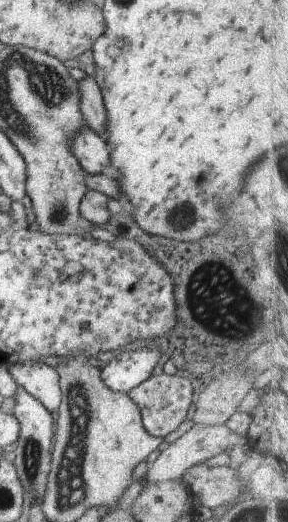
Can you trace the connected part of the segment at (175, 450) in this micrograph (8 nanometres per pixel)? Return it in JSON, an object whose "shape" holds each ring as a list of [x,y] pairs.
{"shape":[[[193,423],[191,428],[175,442],[171,442],[151,466],[151,473],[156,480],[171,480],[179,476],[181,472],[187,471],[190,467],[208,460],[212,455],[221,452],[230,452],[236,447],[235,435],[225,425],[216,427],[215,425],[203,425]]]}

